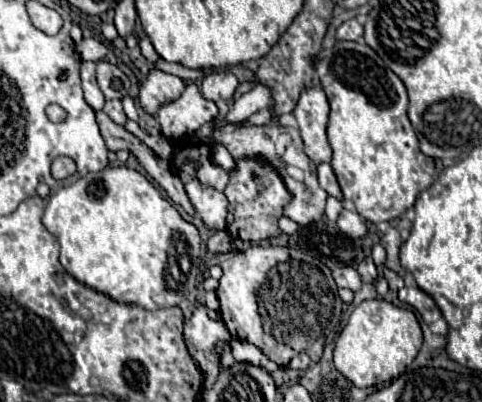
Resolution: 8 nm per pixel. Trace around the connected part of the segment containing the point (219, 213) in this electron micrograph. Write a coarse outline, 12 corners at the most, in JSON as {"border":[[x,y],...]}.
{"border":[[195,165],[181,175],[195,213],[213,231],[225,229],[225,195],[195,179]]}

